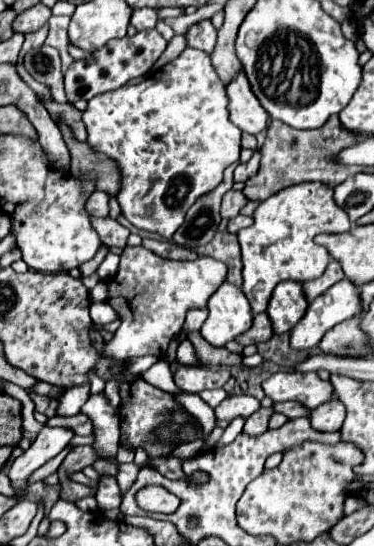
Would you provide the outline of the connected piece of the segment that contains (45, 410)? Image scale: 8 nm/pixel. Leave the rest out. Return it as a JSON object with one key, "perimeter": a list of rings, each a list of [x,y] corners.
{"perimeter":[[[29,391],[33,403],[35,403],[35,411],[43,413],[43,415],[55,415],[55,409],[57,409],[57,399],[51,399],[51,397],[39,397],[39,395],[33,395]]]}

